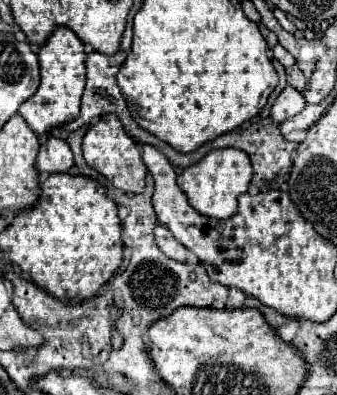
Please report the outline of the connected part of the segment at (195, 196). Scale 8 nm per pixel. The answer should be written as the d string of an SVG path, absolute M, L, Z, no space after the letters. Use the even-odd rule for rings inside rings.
M214 149L200 163L178 173L178 187L186 193L190 205L206 217L224 221L238 211L238 195L248 191L252 179L250 157L242 149Z

